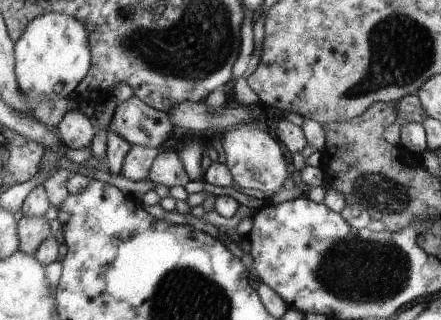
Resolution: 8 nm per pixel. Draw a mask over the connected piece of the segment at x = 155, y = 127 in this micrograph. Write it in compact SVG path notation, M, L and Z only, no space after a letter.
M135 96L120 103L110 128L131 145L156 150L177 133L165 112L149 107Z

